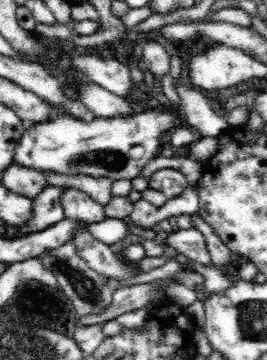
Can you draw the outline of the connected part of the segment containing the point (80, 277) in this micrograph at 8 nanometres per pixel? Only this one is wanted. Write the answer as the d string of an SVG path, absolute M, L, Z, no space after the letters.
M73 242L63 243L59 248L44 252L39 257L44 268L48 268L55 275L58 287L61 287L65 295L73 301L75 312L80 318L100 315L112 306L115 290L108 284L108 278L95 272L85 260L80 258Z

